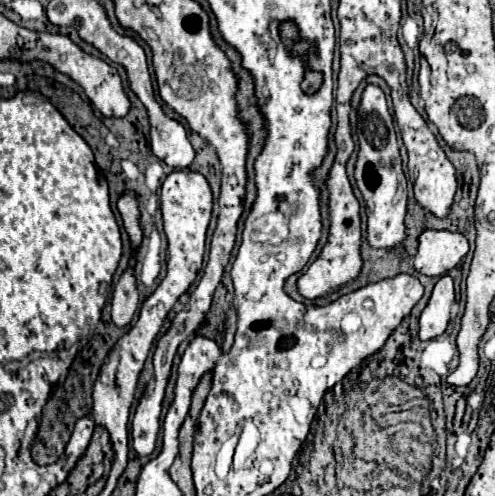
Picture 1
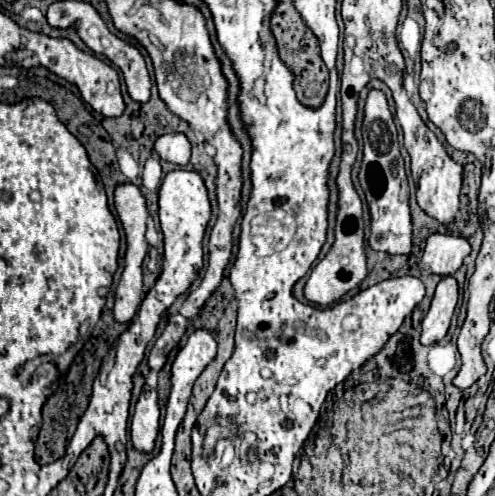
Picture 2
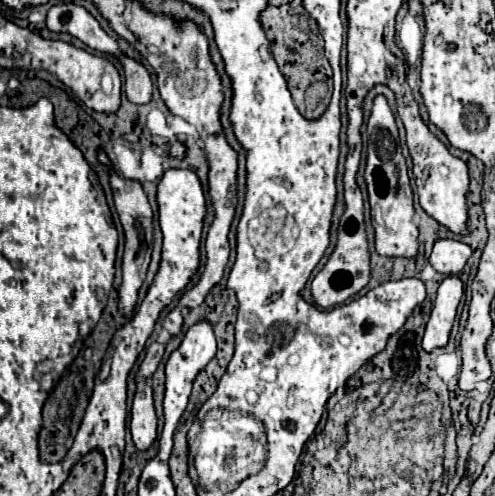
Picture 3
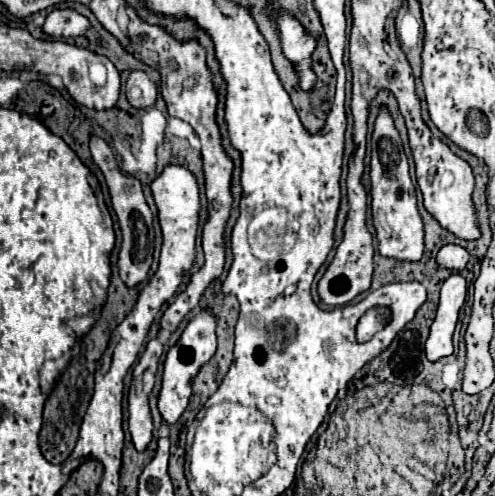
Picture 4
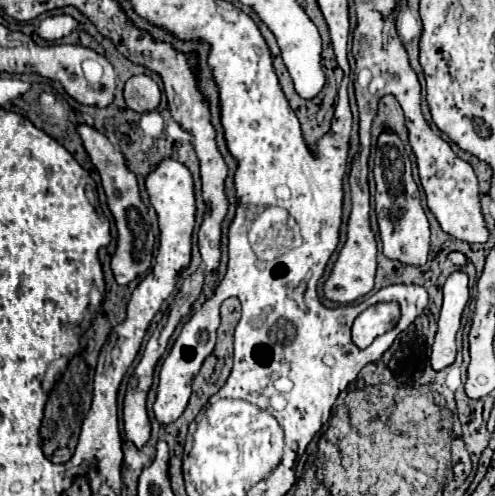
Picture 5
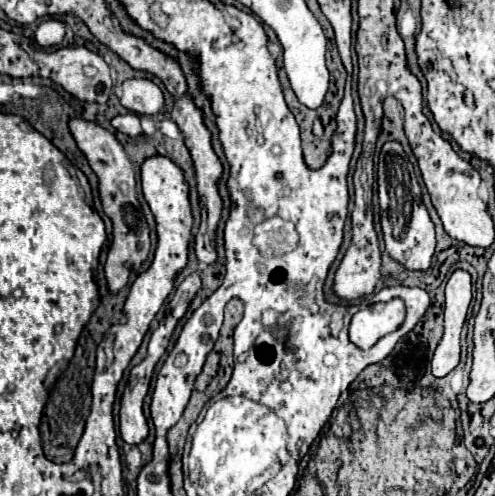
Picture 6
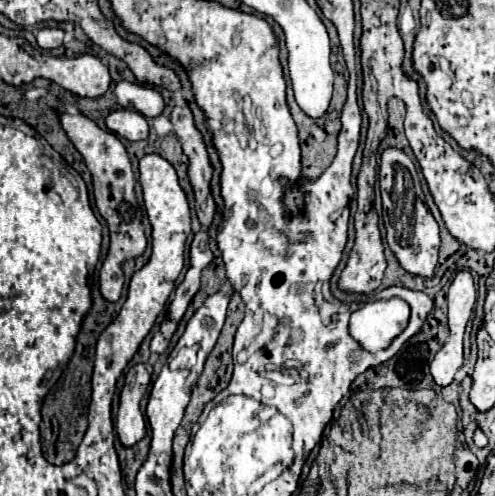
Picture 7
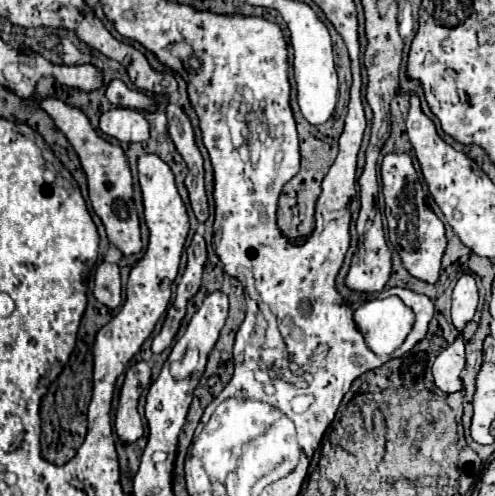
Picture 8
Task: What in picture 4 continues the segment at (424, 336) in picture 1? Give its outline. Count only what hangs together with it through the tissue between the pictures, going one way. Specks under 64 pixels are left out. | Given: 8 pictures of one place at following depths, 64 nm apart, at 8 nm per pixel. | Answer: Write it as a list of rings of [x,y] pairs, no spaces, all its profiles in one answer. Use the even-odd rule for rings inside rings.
[[[450,274],[440,290],[440,304],[436,320],[430,328],[430,338],[426,342],[426,356],[430,362],[440,362],[454,354],[452,334],[458,324],[460,308],[466,302],[466,280],[460,274]]]

